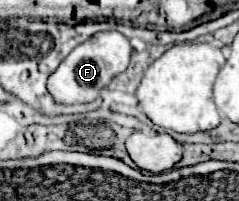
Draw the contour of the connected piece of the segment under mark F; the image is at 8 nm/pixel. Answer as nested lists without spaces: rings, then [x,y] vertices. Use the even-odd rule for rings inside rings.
[[[101,32],[77,46],[49,76],[47,90],[57,104],[87,104],[101,96],[101,90],[111,84],[115,76],[127,70],[131,58],[131,44],[119,32]]]

